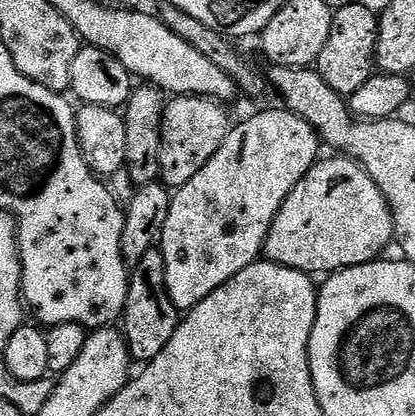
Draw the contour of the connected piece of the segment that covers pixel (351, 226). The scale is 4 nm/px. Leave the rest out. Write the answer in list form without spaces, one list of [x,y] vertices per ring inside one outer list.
[[[329,157],[333,158],[326,162],[318,161],[305,173],[303,180],[299,180],[299,184],[279,208],[265,241],[263,254],[268,261],[292,270],[301,270],[310,276],[328,276],[336,274],[338,270],[378,261],[389,242],[391,246],[394,241],[393,212],[389,209],[383,192],[379,192],[375,180],[371,180],[369,173],[352,158]]]

